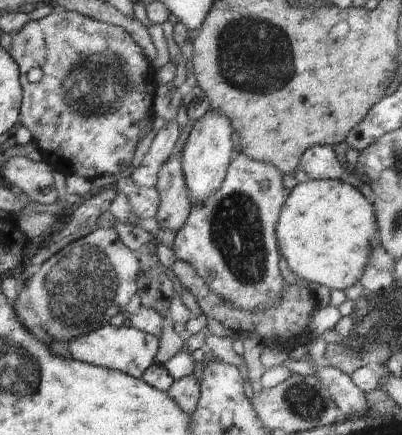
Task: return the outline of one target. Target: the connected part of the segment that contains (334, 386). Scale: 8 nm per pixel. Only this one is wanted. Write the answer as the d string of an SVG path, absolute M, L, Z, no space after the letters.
M310 354L304 360L316 367L317 374L315 376L327 388L345 418L359 417L370 412L365 393L354 385L350 375L344 374L336 367L316 365Z

